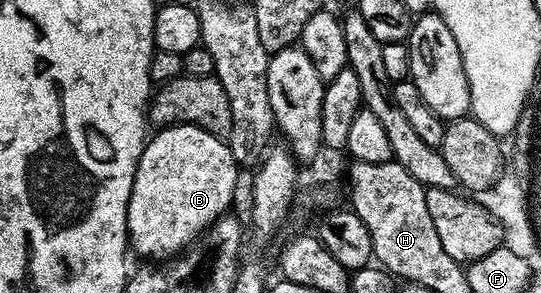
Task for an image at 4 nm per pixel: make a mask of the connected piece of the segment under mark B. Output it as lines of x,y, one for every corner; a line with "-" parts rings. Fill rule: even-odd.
181,123
177,127
156,130
143,145
137,173
133,177
133,193
127,210
130,250
144,255
147,261
166,261
186,251
207,228
232,210
231,202
235,199
239,174
241,168
235,162
231,148
216,135
205,133
205,129

